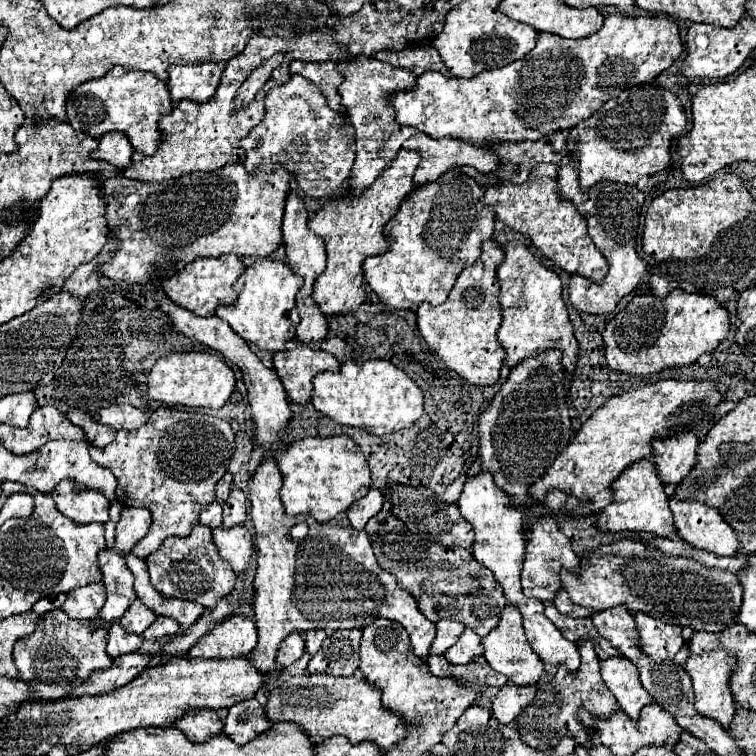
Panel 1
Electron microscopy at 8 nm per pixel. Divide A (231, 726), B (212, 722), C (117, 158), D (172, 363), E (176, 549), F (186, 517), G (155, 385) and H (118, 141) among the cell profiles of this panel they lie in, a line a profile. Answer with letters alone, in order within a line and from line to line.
A
B
C H
D G
E
F

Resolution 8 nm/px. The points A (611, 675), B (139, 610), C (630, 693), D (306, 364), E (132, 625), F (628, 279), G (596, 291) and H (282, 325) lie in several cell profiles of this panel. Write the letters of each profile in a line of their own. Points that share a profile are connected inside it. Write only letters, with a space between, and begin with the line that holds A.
A C
B E
D
F G
H

